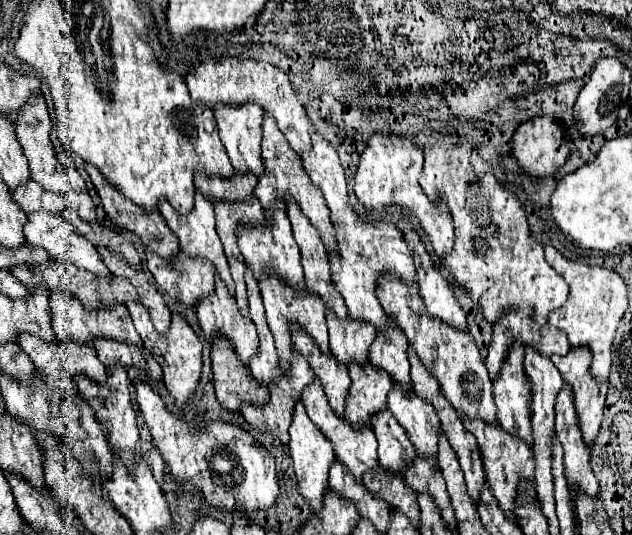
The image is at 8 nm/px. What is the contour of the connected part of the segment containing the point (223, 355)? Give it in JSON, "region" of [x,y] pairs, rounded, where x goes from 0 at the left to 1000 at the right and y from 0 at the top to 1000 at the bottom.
{"region":[[[353,632],[337,643],[334,654],[334,677],[337,677],[337,721],[343,751],[359,763],[369,774],[381,774],[381,755],[422,755],[426,748],[426,725],[400,710],[394,688],[388,688],[375,665],[369,662],[369,650]]]}

